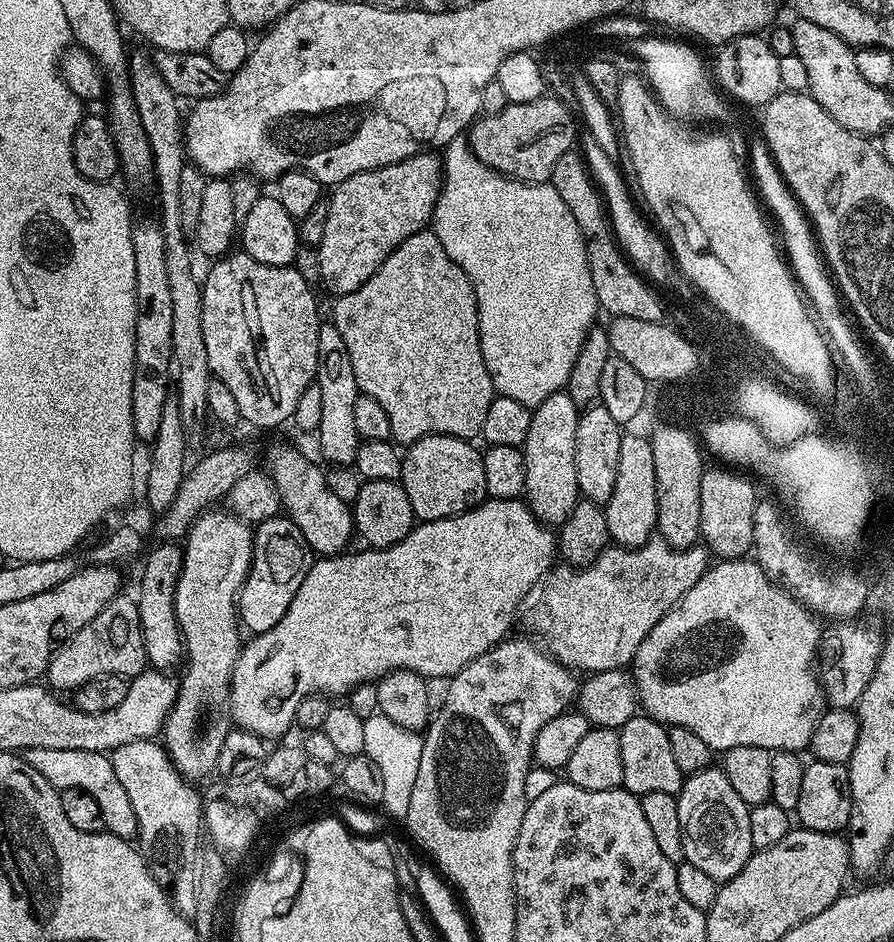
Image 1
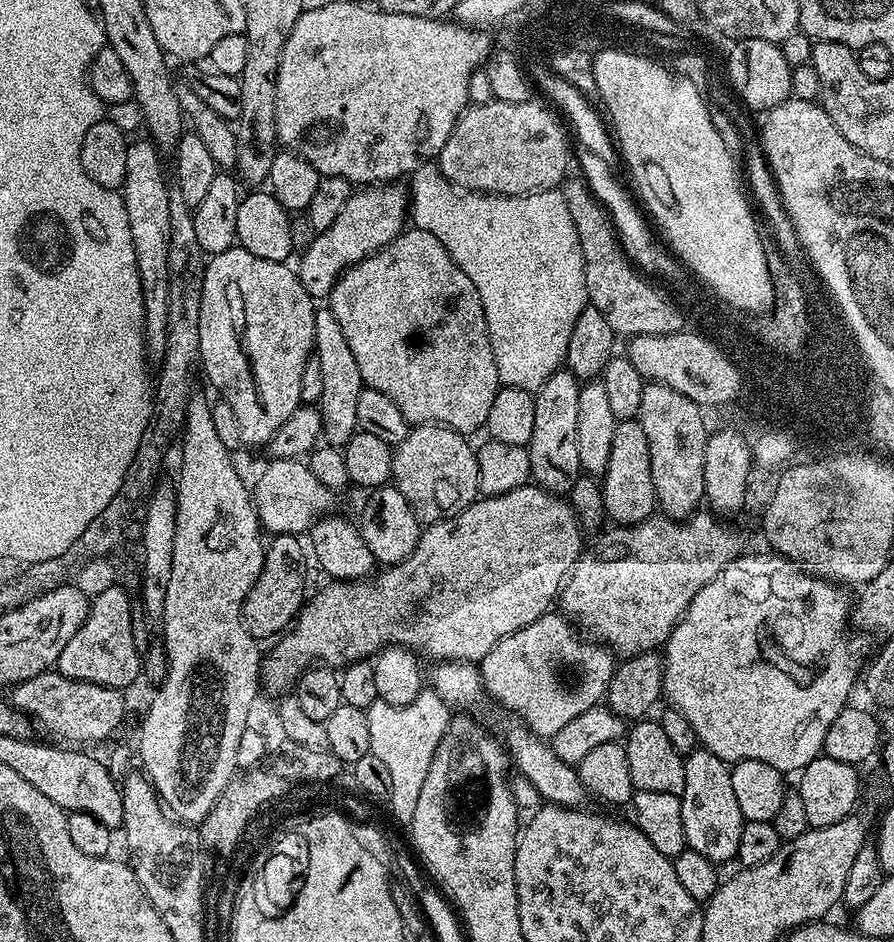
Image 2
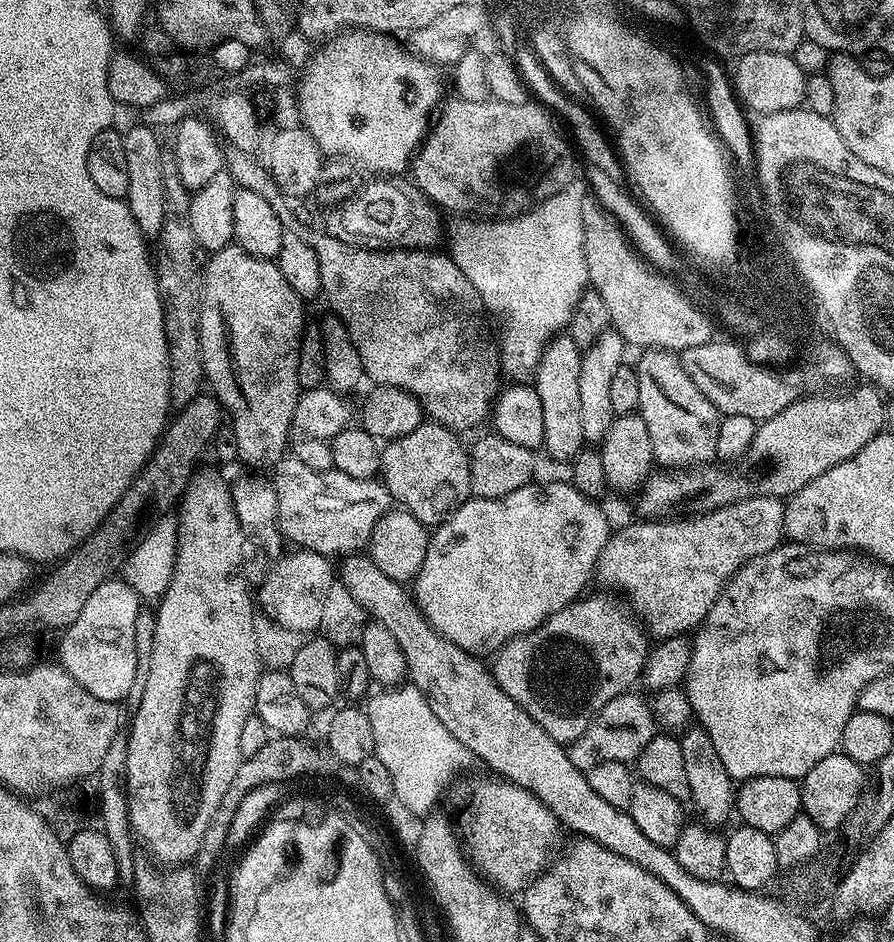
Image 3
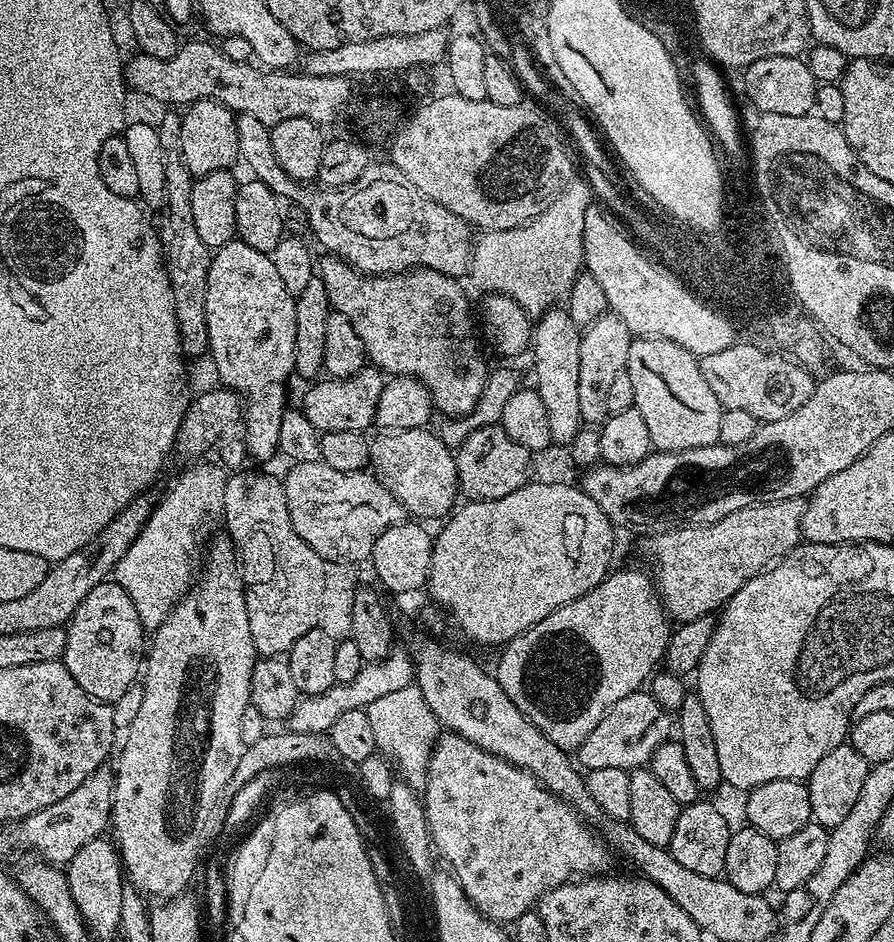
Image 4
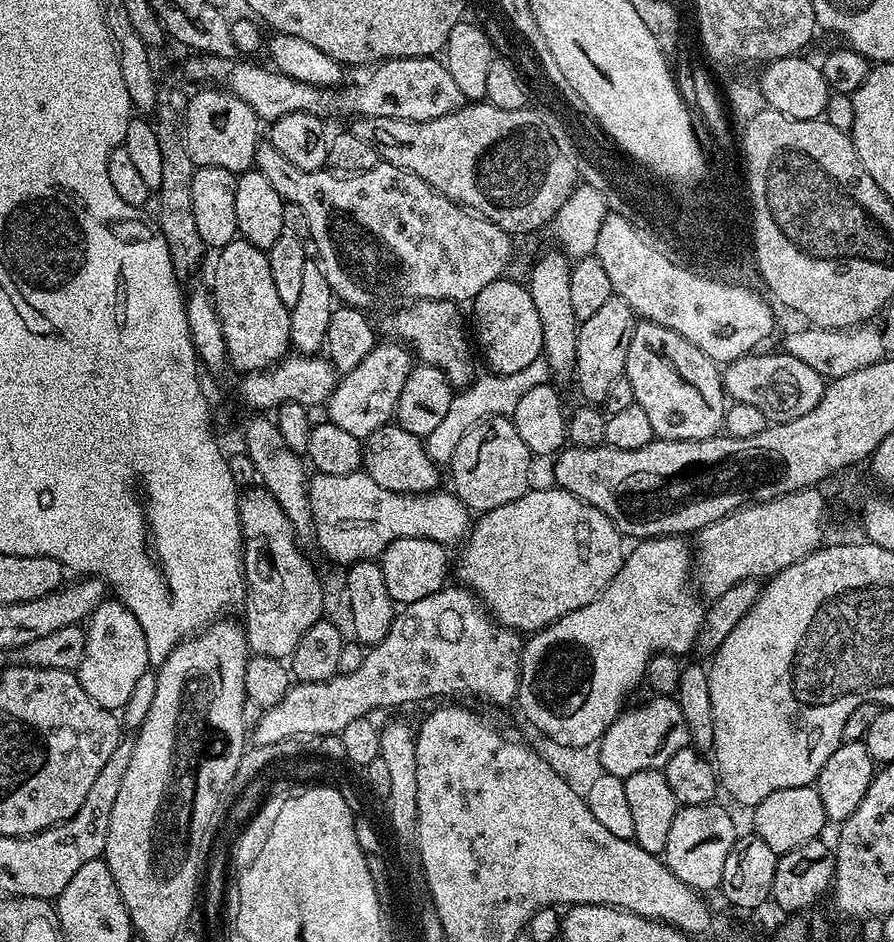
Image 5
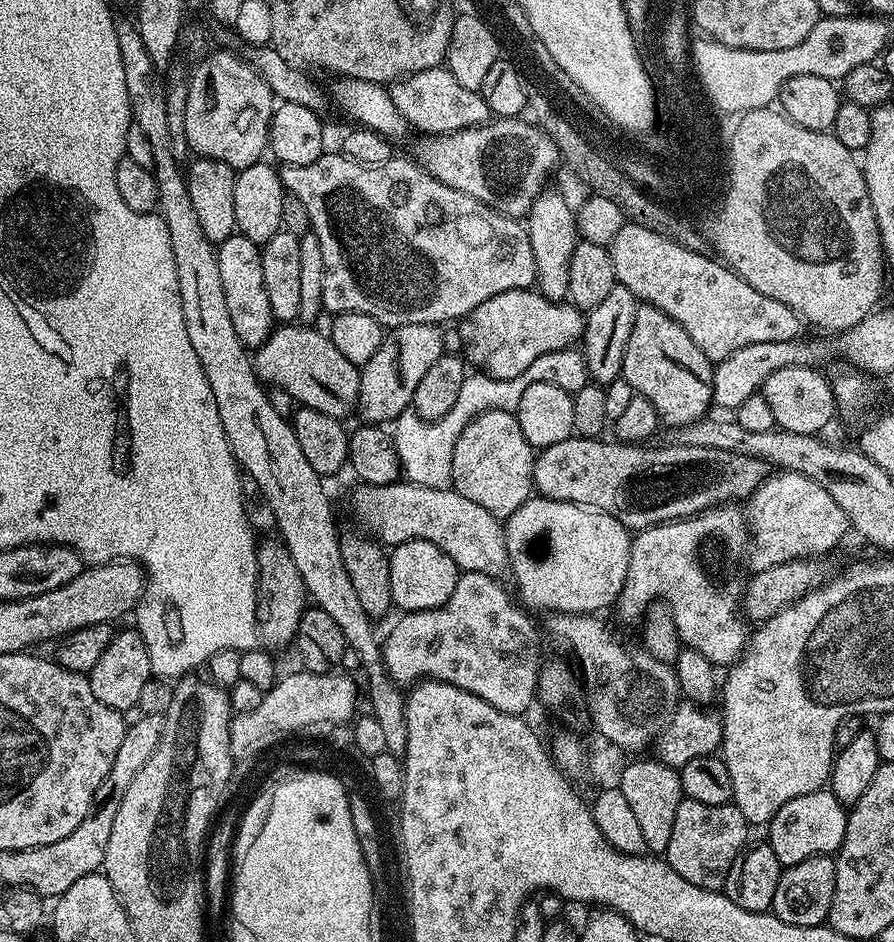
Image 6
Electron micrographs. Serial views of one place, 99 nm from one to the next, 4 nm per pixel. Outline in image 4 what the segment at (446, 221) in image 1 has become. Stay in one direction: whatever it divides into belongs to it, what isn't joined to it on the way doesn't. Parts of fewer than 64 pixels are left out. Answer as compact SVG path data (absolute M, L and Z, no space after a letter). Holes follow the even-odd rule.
M573 178L568 183L568 188L558 197L554 203L542 214L538 214L528 223L517 228L507 228L501 232L485 231L484 236L475 241L474 263L470 269L470 276L473 276L482 287L485 293L499 294L514 298L518 306L528 311L529 316L539 318L557 303L559 298L567 297L576 281L584 258L584 219L586 209L593 203L594 195L589 187L588 181L584 178Z

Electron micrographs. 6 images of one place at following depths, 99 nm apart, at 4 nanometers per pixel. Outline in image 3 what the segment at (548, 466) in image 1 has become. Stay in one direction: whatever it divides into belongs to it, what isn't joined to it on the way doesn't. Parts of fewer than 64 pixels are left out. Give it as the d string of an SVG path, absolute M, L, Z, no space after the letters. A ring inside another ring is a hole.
M567 334L556 336L548 343L534 373L534 387L538 394L538 399L542 402L543 428L546 429L543 451L545 453L549 452L554 459L564 460L564 462L571 462L585 447L584 439L582 438L582 425L580 425L578 395L578 377L581 374L582 349Z

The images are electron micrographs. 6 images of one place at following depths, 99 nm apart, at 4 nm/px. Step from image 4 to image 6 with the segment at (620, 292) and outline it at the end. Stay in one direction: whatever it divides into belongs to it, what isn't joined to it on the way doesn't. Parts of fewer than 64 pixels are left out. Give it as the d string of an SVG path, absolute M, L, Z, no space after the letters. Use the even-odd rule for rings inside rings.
M626 222L608 248L608 253L614 266L617 284L626 286L630 294L636 296L637 301L645 304L658 306L690 338L694 338L694 346L706 354L706 358L713 362L726 359L734 350L742 350L742 346L753 344L754 342L782 342L783 340L795 340L801 334L801 317L796 315L794 309L778 302L774 298L766 298L766 294L752 292L752 288L745 287L743 278L738 273L733 272L725 263L720 263L710 256L692 253L684 249L671 238L671 235L663 236L660 232L651 232L648 224Z

